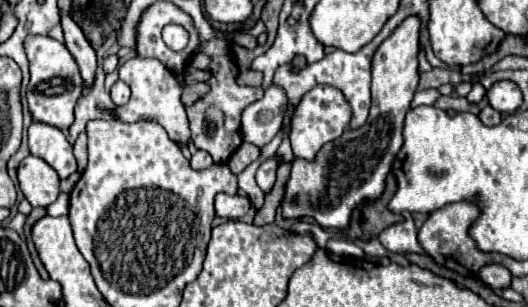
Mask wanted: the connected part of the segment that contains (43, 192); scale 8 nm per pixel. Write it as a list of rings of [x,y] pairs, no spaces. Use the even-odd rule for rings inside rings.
[[[29,154],[17,168],[21,192],[31,206],[49,206],[59,196],[59,176],[41,158]]]

